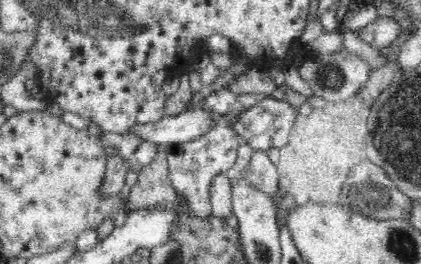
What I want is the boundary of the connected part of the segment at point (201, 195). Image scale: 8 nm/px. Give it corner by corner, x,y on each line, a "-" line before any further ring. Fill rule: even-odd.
240,107
226,114
211,112
209,117
211,126
202,135
192,141
164,147
172,186
176,192
189,199
191,209
203,219
212,213
210,196
208,196
208,187
212,183
212,177
220,173
226,174
233,167
237,160
238,148
244,142
240,134
233,129
233,121
239,115
239,110

